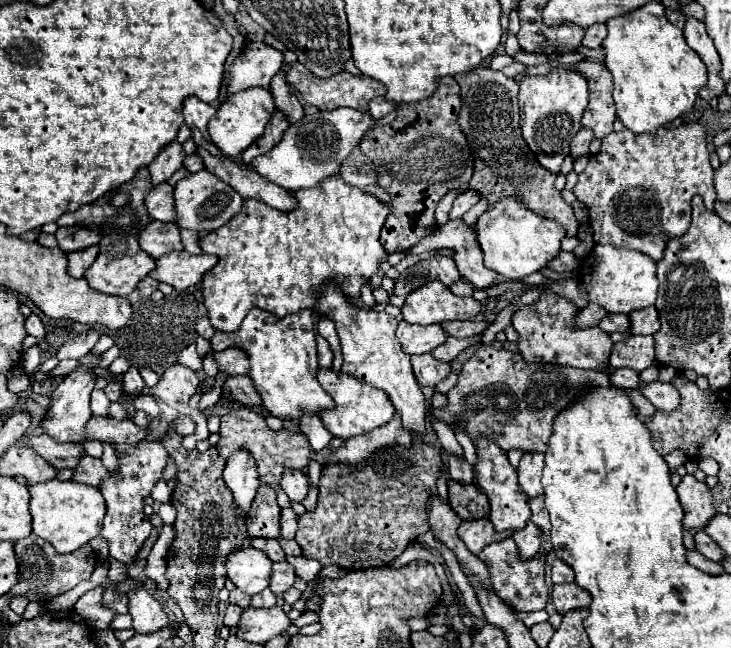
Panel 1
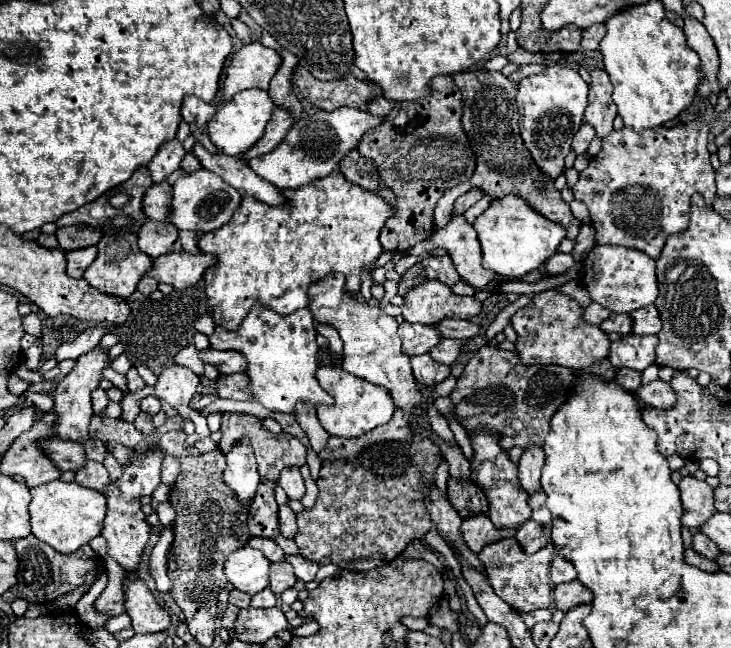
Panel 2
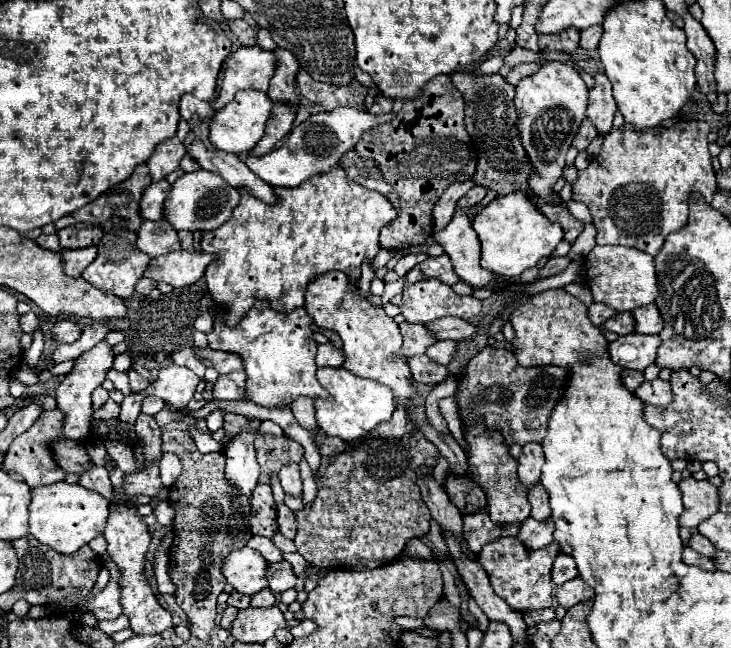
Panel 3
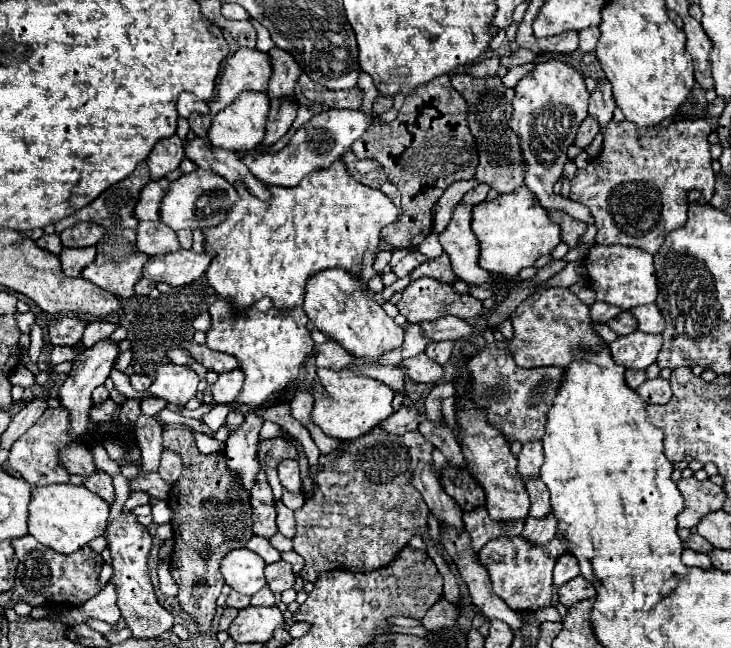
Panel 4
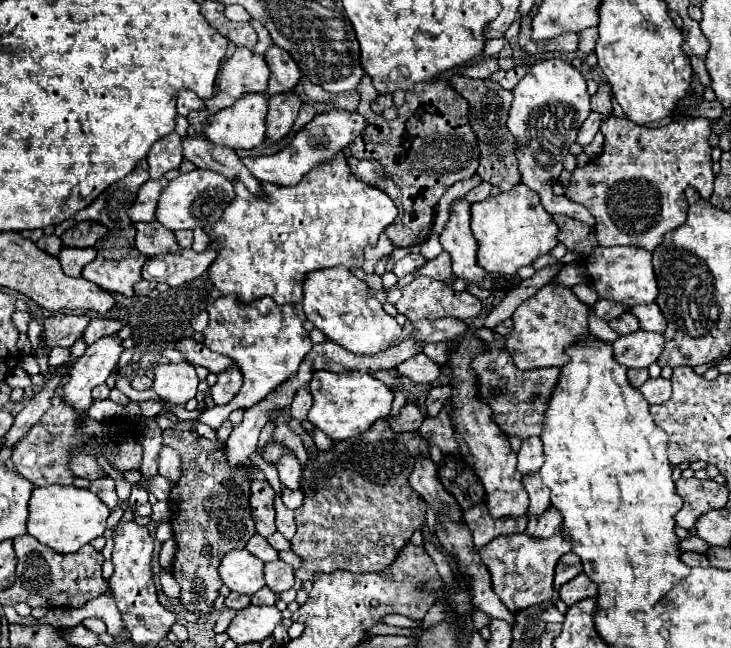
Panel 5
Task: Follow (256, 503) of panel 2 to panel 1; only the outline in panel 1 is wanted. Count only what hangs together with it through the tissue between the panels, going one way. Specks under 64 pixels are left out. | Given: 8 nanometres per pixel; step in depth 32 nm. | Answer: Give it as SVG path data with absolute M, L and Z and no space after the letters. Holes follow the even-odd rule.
M270 484L258 488L250 516L250 538L278 538L280 536L280 506L276 504L276 492Z

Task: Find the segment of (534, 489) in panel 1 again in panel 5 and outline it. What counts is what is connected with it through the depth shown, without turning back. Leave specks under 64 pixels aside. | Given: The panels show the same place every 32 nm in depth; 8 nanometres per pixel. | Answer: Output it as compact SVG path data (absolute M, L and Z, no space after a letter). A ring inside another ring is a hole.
M532 436L532 440L522 440L522 448L518 452L518 470L522 474L538 472L542 464L544 464L542 440L538 436Z

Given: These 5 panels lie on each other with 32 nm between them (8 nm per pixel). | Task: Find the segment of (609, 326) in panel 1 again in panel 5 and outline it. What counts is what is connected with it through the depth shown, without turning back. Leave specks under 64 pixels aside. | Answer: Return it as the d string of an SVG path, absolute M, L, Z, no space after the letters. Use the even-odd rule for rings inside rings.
M626 312L626 314L622 314L620 318L610 320L610 328L616 330L616 332L622 336L622 334L636 332L636 330L640 328L640 324L638 324L638 318L636 318L632 312Z

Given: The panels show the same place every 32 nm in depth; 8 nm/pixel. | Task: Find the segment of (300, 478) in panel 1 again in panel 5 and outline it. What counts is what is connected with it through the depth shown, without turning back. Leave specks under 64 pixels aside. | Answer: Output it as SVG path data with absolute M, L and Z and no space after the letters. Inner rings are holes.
M286 452L284 456L280 456L280 460L276 462L276 468L278 468L282 484L286 484L292 490L300 488L300 472L302 472L302 468L300 468L298 458L292 452Z

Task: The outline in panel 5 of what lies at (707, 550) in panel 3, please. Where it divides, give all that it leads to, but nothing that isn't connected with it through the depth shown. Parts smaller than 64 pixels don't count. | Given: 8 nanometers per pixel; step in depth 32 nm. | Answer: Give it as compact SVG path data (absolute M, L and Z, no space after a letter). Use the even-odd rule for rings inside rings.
M688 536L686 540L678 542L678 548L680 548L680 552L698 552L698 554L704 554L708 550L708 544L704 540L700 540L698 536Z

